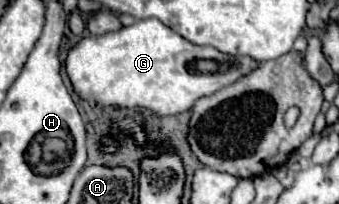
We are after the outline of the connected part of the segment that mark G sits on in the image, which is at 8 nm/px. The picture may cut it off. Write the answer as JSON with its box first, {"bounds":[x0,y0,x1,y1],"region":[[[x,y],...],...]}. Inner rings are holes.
{"bounds":[64,18,252,118],"region":[[[154,18],[136,20],[102,36],[84,36],[68,50],[64,62],[64,70],[80,98],[102,108],[144,110],[156,118],[190,110],[198,98],[232,84],[248,74],[252,66],[250,58],[232,58],[210,46],[194,46]],[[198,60],[212,60],[216,70],[194,66]]]}

